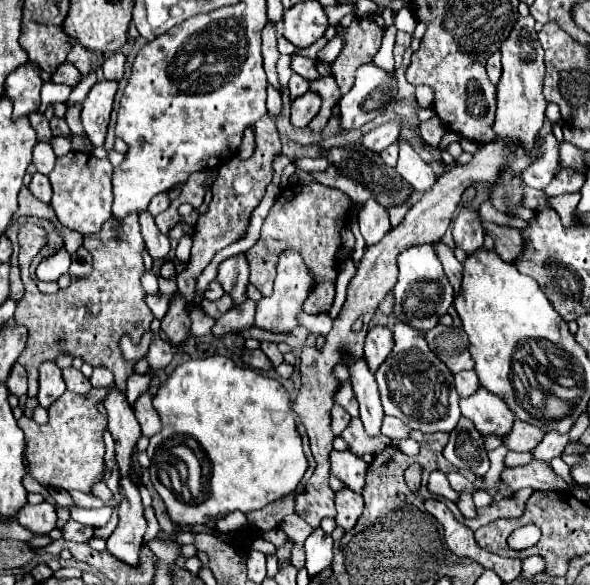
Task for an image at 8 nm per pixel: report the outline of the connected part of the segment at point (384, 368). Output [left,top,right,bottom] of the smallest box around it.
[375,318,461,434]

